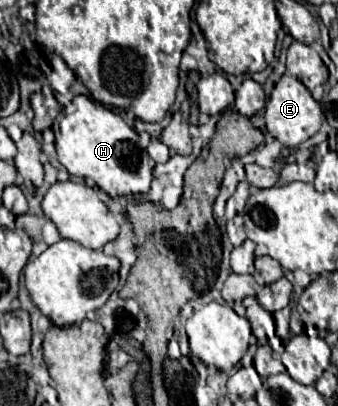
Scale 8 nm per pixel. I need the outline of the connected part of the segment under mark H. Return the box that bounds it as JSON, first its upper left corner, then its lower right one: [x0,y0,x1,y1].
[52,96,155,198]

